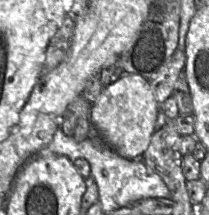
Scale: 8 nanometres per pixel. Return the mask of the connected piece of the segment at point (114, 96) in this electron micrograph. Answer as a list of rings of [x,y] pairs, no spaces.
[[[124,74],[103,88],[92,104],[90,122],[100,140],[118,155],[142,159],[155,132],[159,106],[148,80],[137,74]]]

